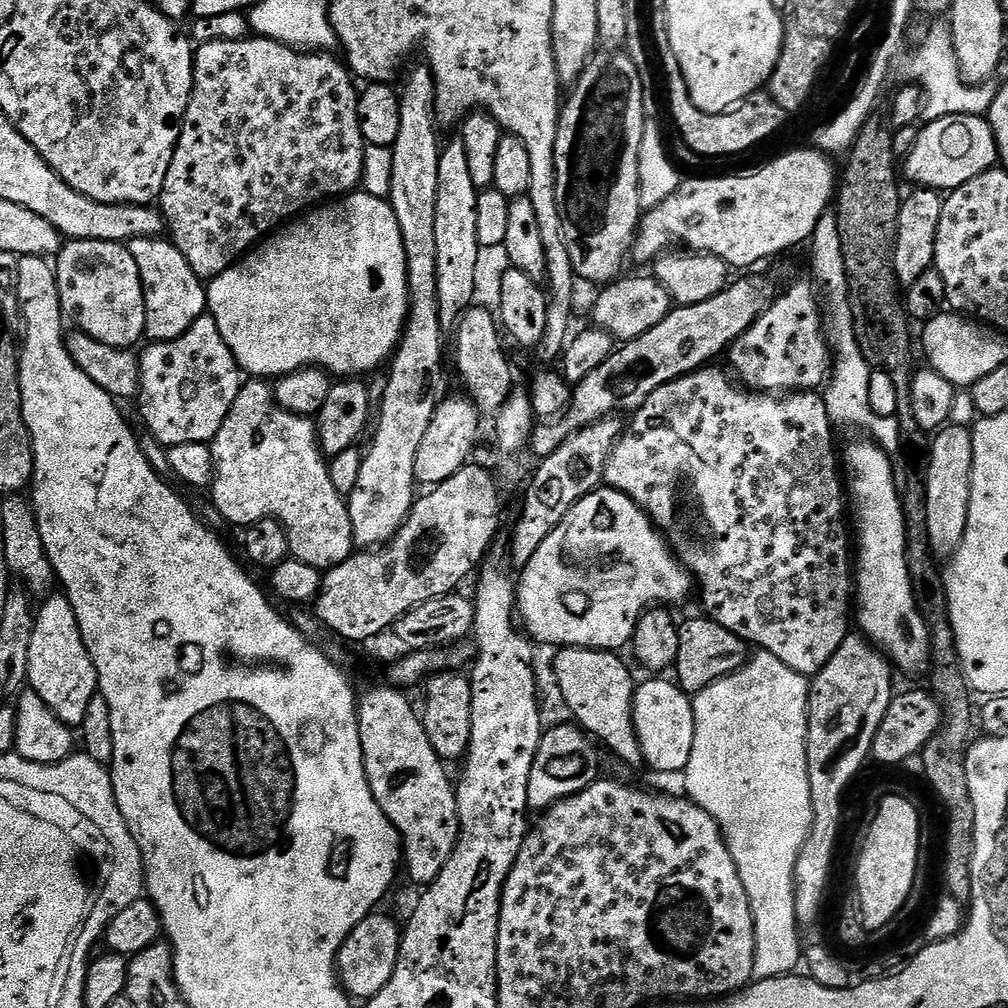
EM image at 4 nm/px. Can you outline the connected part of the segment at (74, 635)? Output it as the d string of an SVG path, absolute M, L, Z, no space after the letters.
M52 594L47 597L48 600L44 605L39 605L36 612L36 625L34 626L34 638L30 638L30 666L28 667L28 684L31 691L38 694L38 698L42 698L42 702L46 702L46 706L50 706L50 710L54 710L54 714L61 722L69 726L78 726L86 718L86 706L90 706L90 698L94 698L98 694L98 685L96 683L96 667L90 658L90 654L86 650L86 646L82 642L82 634L78 630L78 618L74 618L74 610L70 606L67 595Z

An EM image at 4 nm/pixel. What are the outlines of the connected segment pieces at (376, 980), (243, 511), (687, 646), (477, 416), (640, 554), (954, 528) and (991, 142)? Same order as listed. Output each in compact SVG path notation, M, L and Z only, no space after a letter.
M373 914L367 916L346 938L336 956L336 974L340 987L348 993L353 1001L367 1002L380 993L382 986L390 982L394 966L400 953L401 925L395 924L388 916Z
M252 378L247 382L241 383L238 398L234 398L234 406L230 406L230 414L226 414L226 422L222 422L222 430L210 442L212 450L212 486L210 489L210 502L218 510L221 521L229 520L232 524L247 526L259 520L279 520L283 524L288 535L288 550L295 559L306 562L310 566L321 570L327 570L346 562L348 557L353 555L354 541L352 539L352 523L345 497L334 490L334 482L330 482L329 461L323 452L320 451L320 443L316 437L315 423L309 417L296 416L293 412L282 410L272 393L272 384L264 378Z
M707 618L688 620L679 625L678 658L674 665L675 683L689 694L701 692L706 686L726 678L732 672L744 667L750 659L750 646L738 634L726 630L718 622Z
M467 395L452 396L441 399L436 405L436 413L430 422L430 430L426 430L426 438L422 438L422 446L418 446L418 454L414 458L414 474L417 485L435 486L446 482L453 474L469 463L472 447L476 444L476 435L480 432L482 414Z
M601 486L595 492L586 494L574 507L562 518L559 526L538 546L538 554L530 558L528 564L523 565L521 576L518 576L516 586L516 612L522 621L522 628L525 633L537 645L556 644L565 648L598 648L601 650L620 650L620 647L627 645L632 639L637 622L640 621L640 615L645 610L656 606L673 606L680 604L688 595L693 595L694 580L687 568L683 567L679 560L676 559L673 551L668 546L668 541L658 531L655 524L648 519L648 515L634 503L629 496L622 494L616 488Z
M945 426L931 437L926 465L926 530L928 545L937 557L951 557L966 534L972 485L972 433L967 427Z
M950 114L949 117L927 121L919 129L913 148L903 157L902 176L912 186L947 194L953 188L970 182L970 178L978 178L978 174L997 167L999 159L996 139L984 116Z

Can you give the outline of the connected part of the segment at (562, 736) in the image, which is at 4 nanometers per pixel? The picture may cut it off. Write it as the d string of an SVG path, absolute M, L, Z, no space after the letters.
M567 723L560 724L557 728L549 727L540 737L538 754L534 754L534 766L530 766L529 809L548 808L567 796L586 790L586 786L590 786L598 779L597 749L593 741L575 723Z

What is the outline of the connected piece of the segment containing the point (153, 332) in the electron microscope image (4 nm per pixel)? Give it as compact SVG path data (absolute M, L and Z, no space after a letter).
M136 236L127 241L128 253L138 262L138 274L144 287L146 302L145 337L149 341L173 340L194 324L199 316L205 315L208 307L208 294L205 281L201 280L194 270L190 270L190 262L182 258L182 254L171 239L160 236Z

